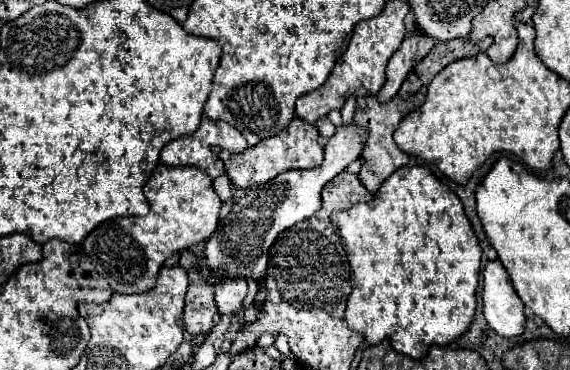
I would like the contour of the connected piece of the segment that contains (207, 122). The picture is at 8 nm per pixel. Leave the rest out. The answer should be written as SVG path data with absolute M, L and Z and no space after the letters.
M202 118L198 130L194 134L188 134L188 136L180 136L172 142L168 142L164 148L162 148L162 154L160 154L160 160L168 166L196 166L196 168L202 168L208 172L210 178L218 178L224 174L224 162L210 150L212 146L220 146L220 148L226 148L228 152L244 152L248 148L246 144L246 138L240 136L238 130L234 130L234 127L222 120L214 121L210 118Z

